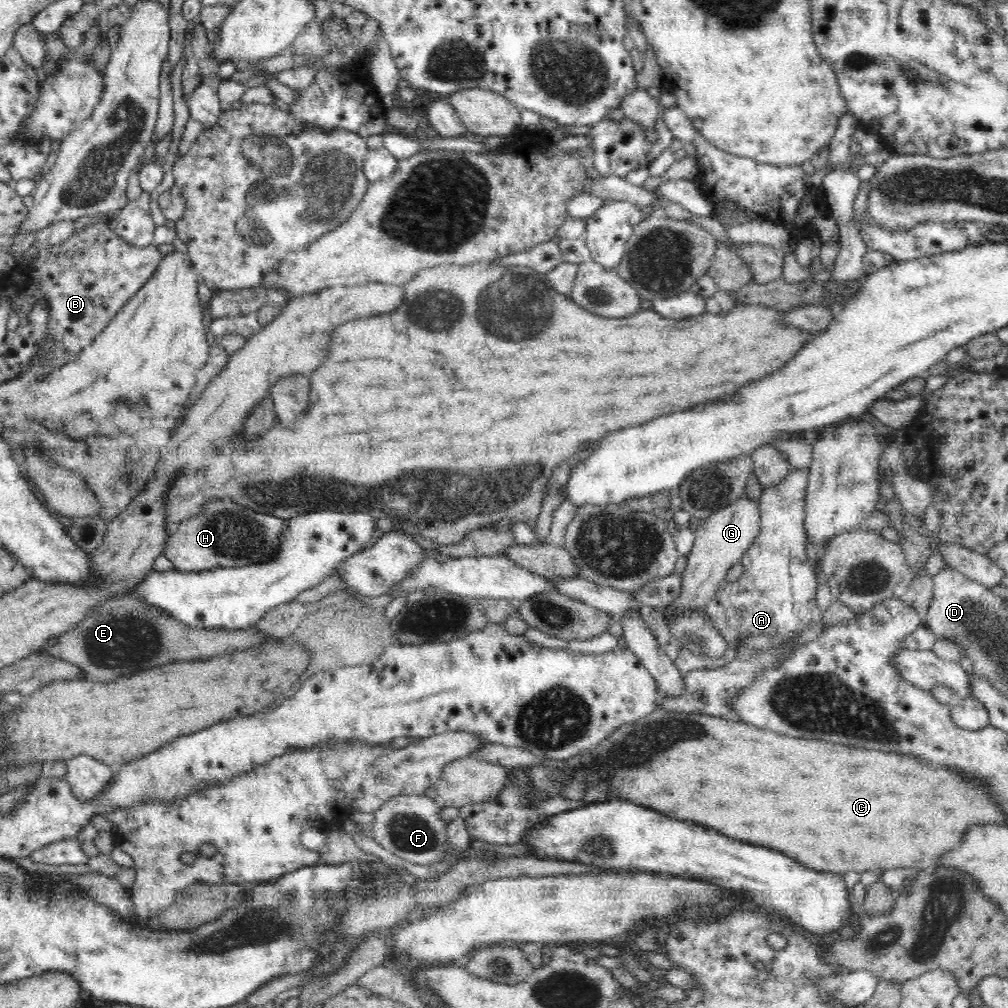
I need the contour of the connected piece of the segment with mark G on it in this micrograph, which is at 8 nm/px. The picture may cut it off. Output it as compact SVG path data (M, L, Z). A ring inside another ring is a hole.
M738 498L726 508L717 510L702 520L695 531L695 541L687 556L687 564L681 574L682 592L671 606L688 615L704 609L717 594L716 588L726 578L731 566L740 562L743 554L760 532L760 511L757 499Z

